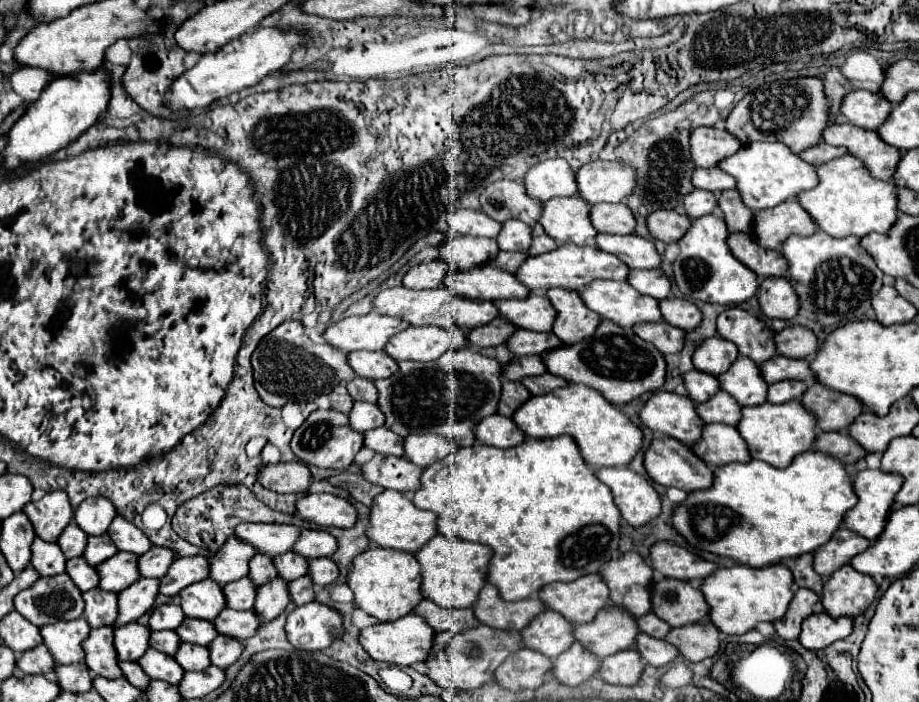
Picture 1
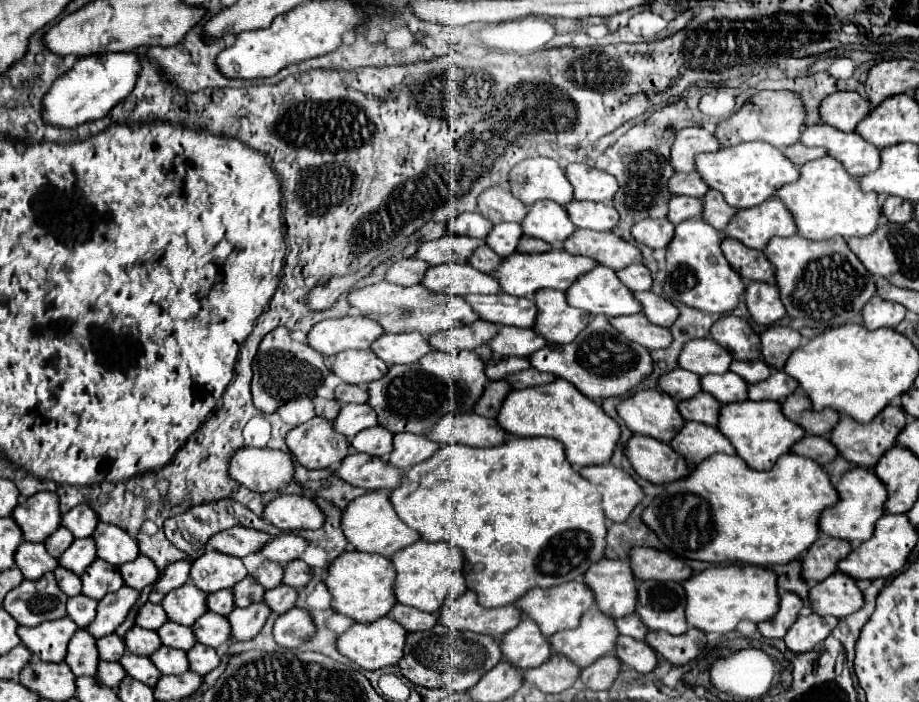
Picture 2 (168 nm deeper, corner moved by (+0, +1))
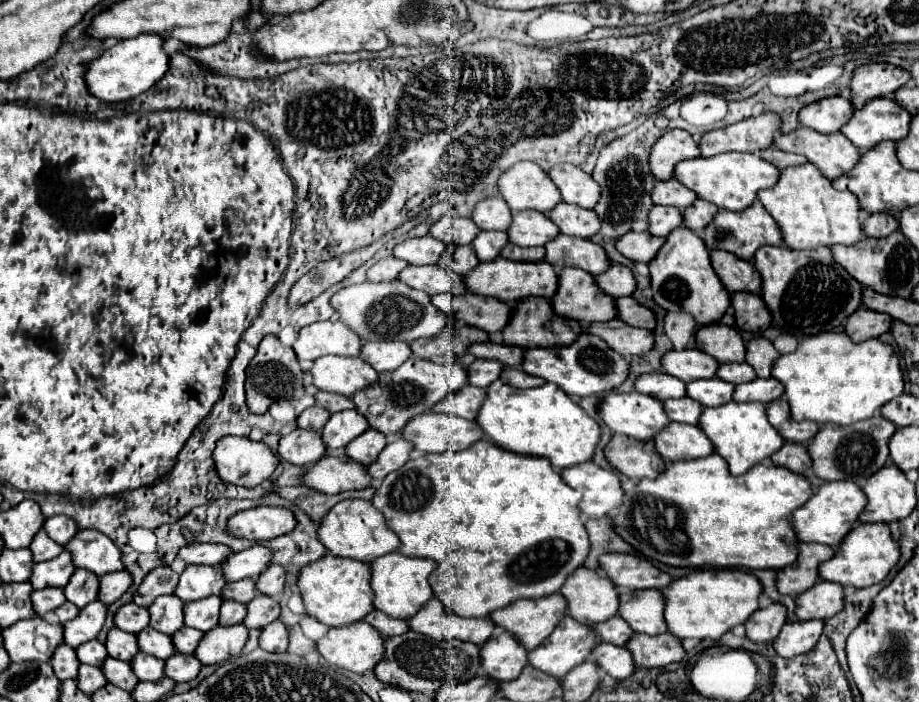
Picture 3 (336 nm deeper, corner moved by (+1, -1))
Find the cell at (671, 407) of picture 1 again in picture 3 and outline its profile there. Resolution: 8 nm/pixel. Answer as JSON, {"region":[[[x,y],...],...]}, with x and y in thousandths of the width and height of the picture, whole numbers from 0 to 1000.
{"region":[[[695,558],[661,561],[652,575],[652,593],[667,615],[693,627],[708,627],[708,621],[728,601],[721,587],[721,575],[711,564]]]}

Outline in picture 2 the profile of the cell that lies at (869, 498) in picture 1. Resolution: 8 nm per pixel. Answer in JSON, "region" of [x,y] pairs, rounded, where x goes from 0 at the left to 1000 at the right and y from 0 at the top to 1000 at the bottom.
{"region":[[[927,667],[923,670],[914,687],[910,689],[912,698],[912,718],[908,718],[905,724],[899,724],[892,735],[892,755],[901,764],[908,766],[916,766],[916,769],[925,769],[927,775],[936,775],[940,769],[947,769],[951,761],[951,749],[953,744],[964,732],[962,729],[962,715],[966,709],[966,698],[964,689],[958,687],[958,681],[953,675],[949,675],[947,670],[940,667]]]}

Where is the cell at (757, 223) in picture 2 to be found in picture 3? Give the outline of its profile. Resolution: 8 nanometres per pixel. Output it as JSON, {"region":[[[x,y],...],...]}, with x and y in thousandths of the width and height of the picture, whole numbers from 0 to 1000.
{"region":[[[822,285],[813,299],[806,302],[793,302],[793,299],[782,299],[778,305],[778,311],[774,313],[774,319],[769,319],[761,336],[765,339],[767,350],[771,356],[782,353],[782,356],[791,356],[795,362],[800,362],[806,370],[817,370],[822,356],[837,348],[837,350],[848,350],[852,345],[850,330],[843,325],[843,313],[832,302],[830,291],[826,285]]]}

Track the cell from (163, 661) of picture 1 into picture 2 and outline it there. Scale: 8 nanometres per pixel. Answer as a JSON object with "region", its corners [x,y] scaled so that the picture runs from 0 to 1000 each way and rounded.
{"region":[[[137,929],[131,940],[131,946],[137,952],[139,963],[161,974],[161,977],[168,977],[172,972],[172,966],[176,963],[172,957],[172,952],[168,949],[168,943],[161,937],[161,934],[150,934],[150,932],[144,932],[144,929]]]}

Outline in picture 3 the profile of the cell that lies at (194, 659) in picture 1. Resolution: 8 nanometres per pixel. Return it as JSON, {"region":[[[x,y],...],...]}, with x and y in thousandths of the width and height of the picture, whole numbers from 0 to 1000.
{"region":[[[151,929],[151,932],[145,934],[145,940],[140,946],[143,946],[143,954],[147,957],[147,963],[151,969],[166,972],[166,969],[175,966],[175,946],[177,946],[177,940],[171,940],[166,934],[158,934],[156,929]]]}

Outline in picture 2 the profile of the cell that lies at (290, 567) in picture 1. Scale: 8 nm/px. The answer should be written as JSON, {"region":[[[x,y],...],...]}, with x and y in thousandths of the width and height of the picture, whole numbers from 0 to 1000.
{"region":[[[289,798],[274,821],[279,821],[279,823],[285,829],[285,835],[289,835],[289,840],[294,840],[294,838],[300,838],[300,835],[307,832],[307,823],[309,823],[309,806],[303,803],[303,801]]]}

